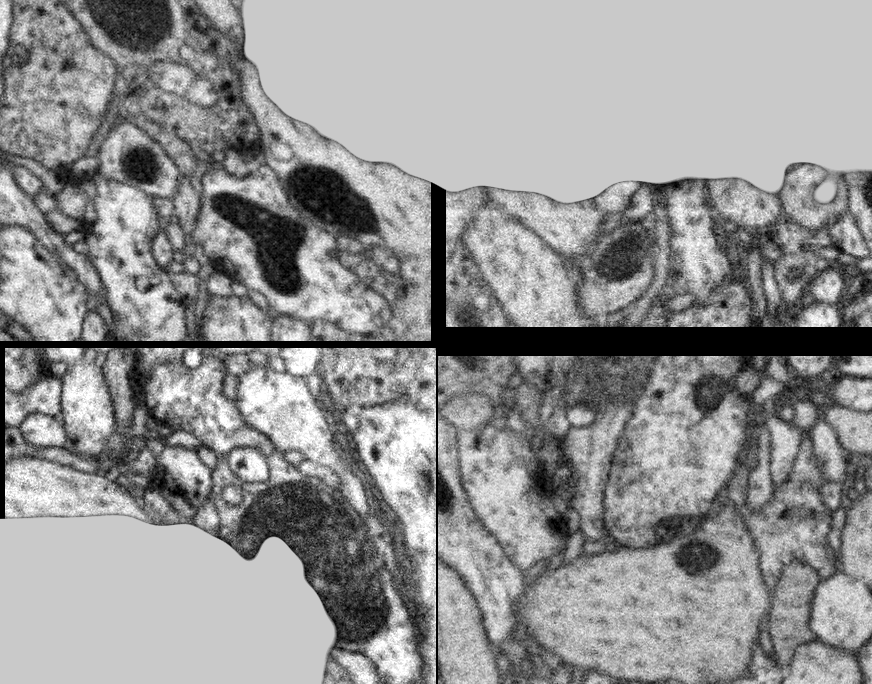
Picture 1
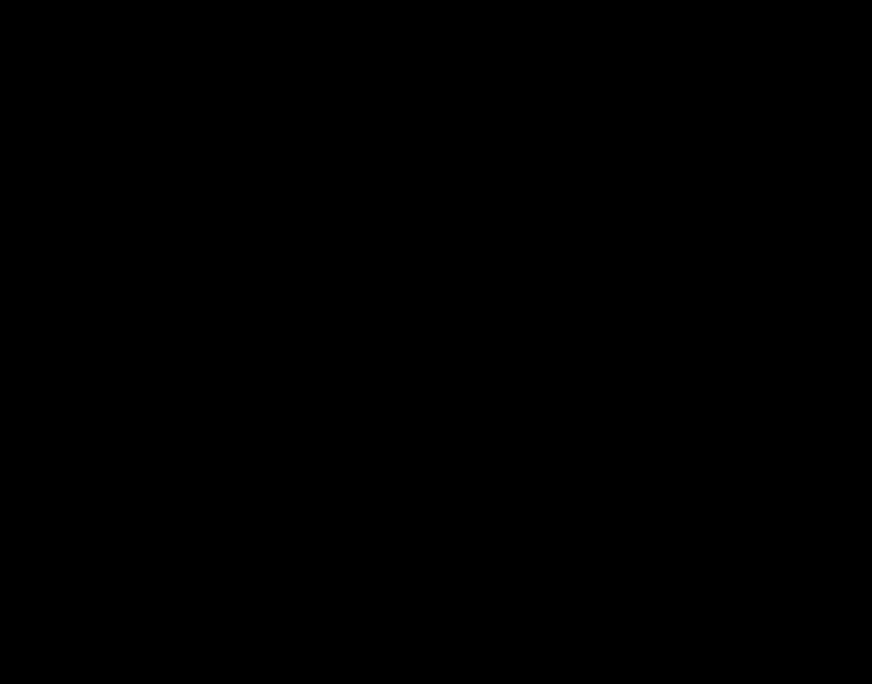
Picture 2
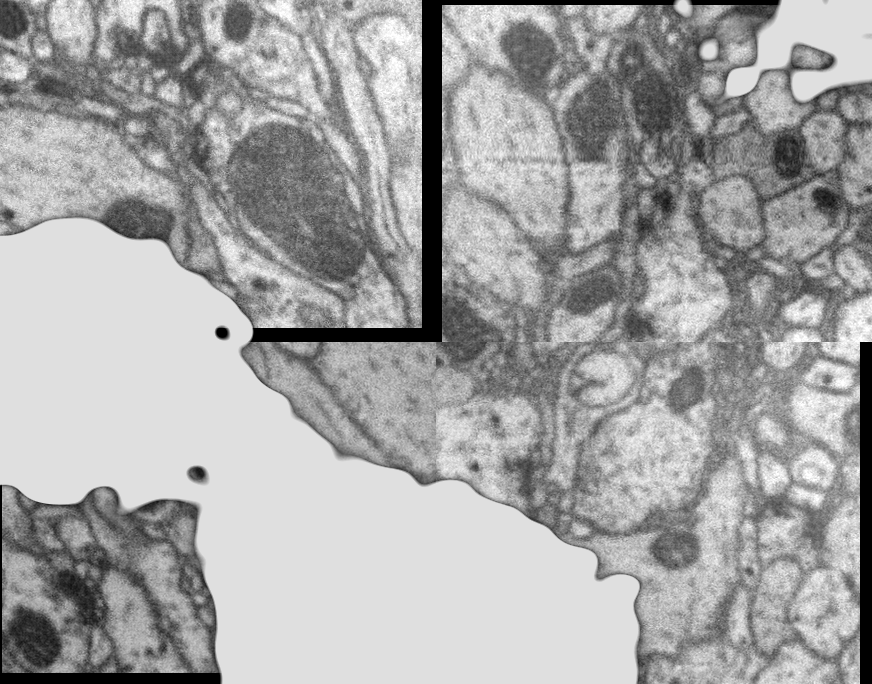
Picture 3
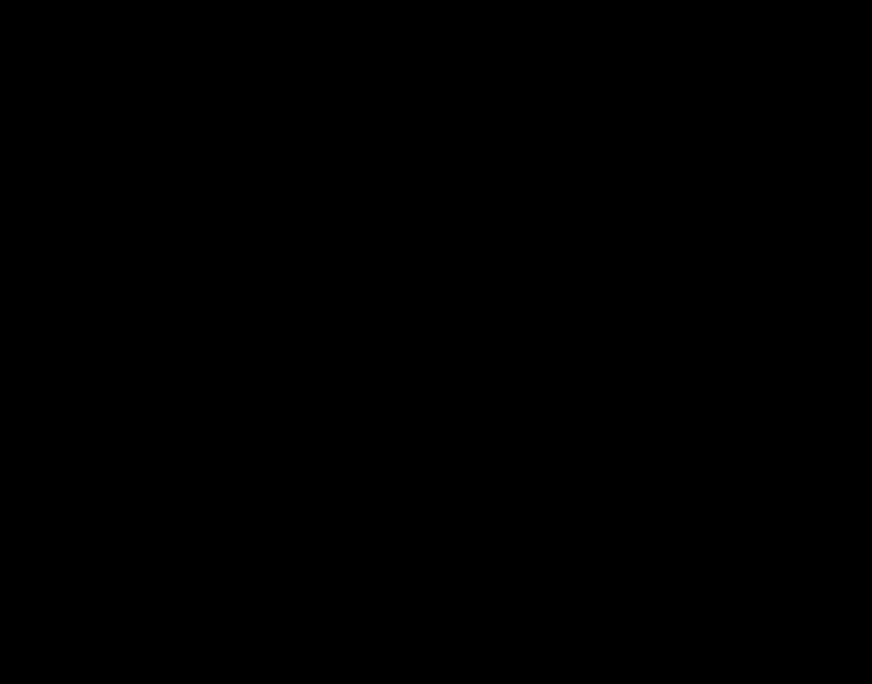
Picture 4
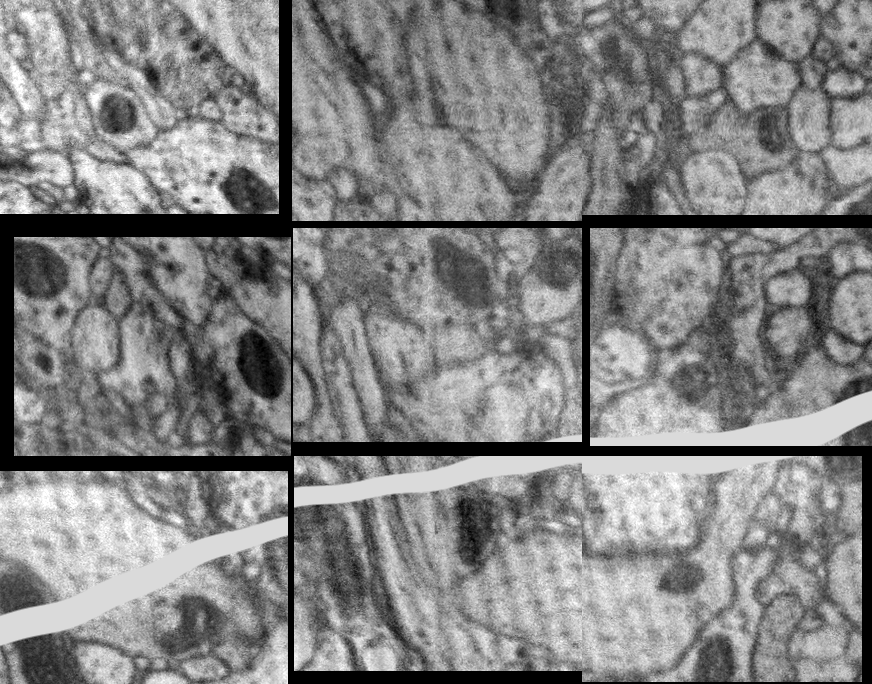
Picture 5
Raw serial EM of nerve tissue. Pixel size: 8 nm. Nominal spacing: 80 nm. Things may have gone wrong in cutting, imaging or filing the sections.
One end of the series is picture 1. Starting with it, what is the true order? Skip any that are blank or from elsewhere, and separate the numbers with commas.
1, 3, 5

